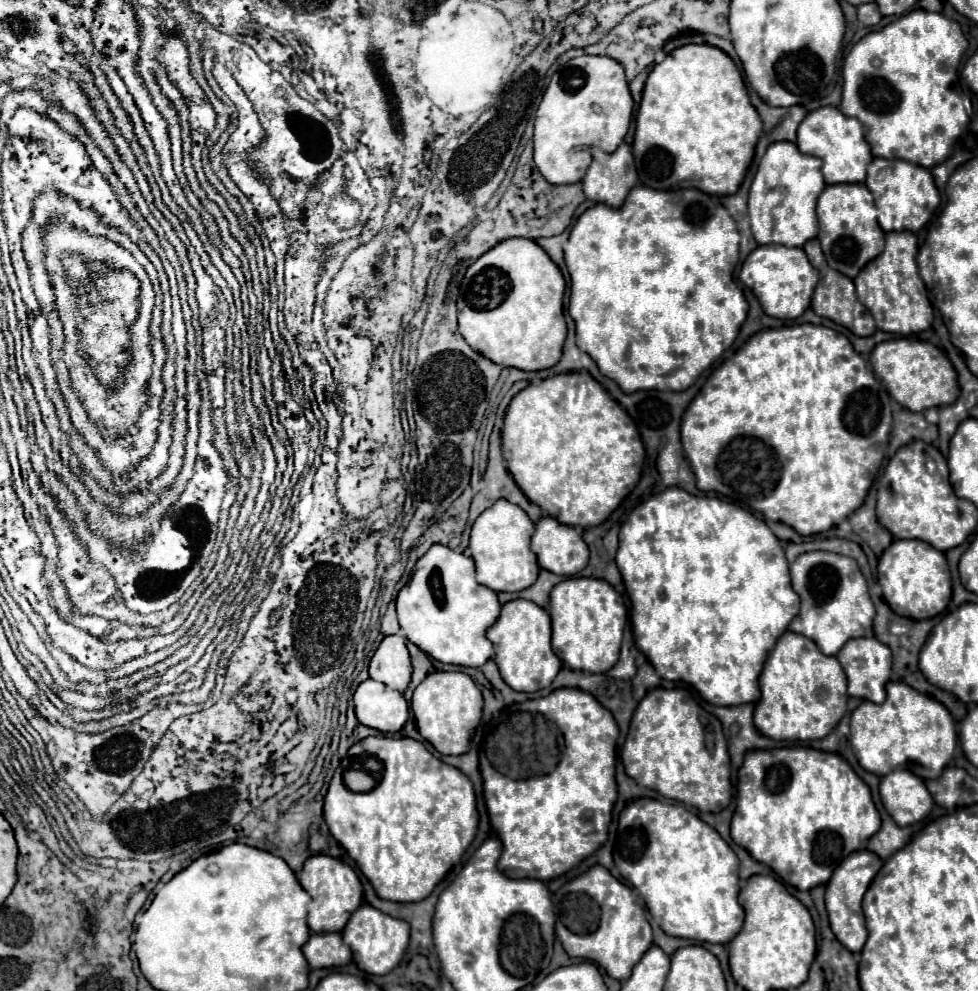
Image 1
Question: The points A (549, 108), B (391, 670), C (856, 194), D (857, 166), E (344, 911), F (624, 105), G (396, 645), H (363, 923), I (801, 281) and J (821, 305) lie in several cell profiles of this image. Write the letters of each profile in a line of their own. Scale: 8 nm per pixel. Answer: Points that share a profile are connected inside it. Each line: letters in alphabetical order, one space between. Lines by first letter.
A F
B G
C
D
E
H
I
J

